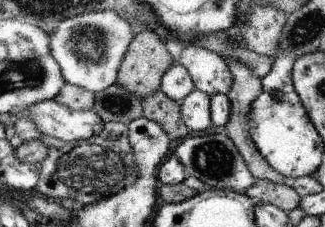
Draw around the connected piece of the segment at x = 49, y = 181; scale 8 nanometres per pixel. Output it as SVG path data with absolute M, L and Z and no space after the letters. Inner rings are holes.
M105 122L105 125L100 135L86 141L67 142L41 136L44 145L49 148L49 155L38 165L41 181L35 189L49 200L74 199L79 207L100 202L132 185L138 176L138 165L129 142L128 124Z

